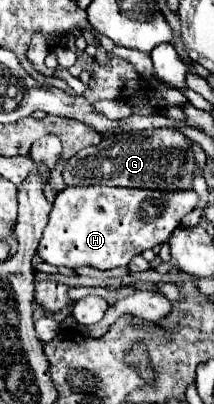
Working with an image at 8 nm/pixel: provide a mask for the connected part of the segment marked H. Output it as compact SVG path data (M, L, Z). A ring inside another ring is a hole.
M73 186L57 194L51 210L49 224L39 242L39 256L43 262L53 266L93 266L97 270L111 270L127 266L129 260L147 248L163 244L171 232L181 224L181 218L197 206L195 190L181 192L159 192L159 190L135 190L135 188L113 188L113 186Z

